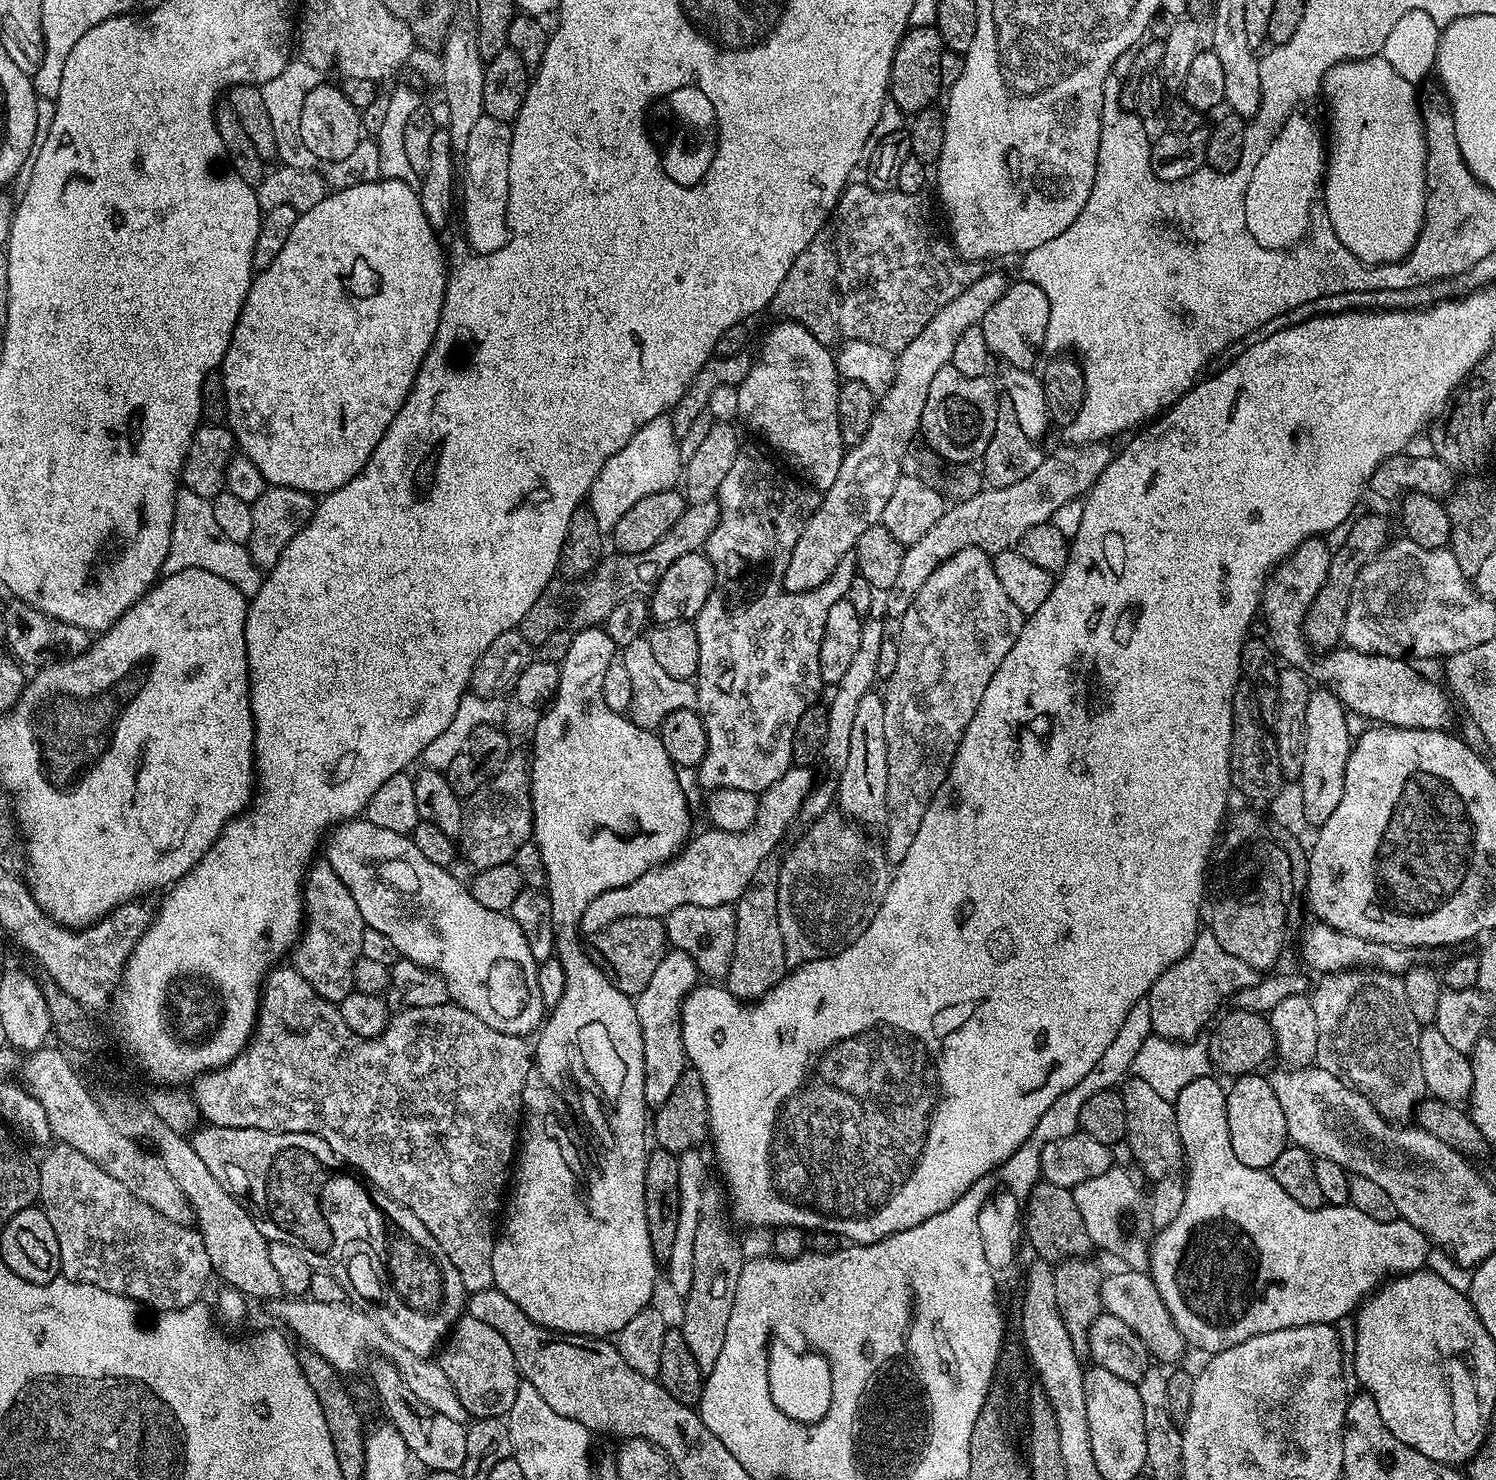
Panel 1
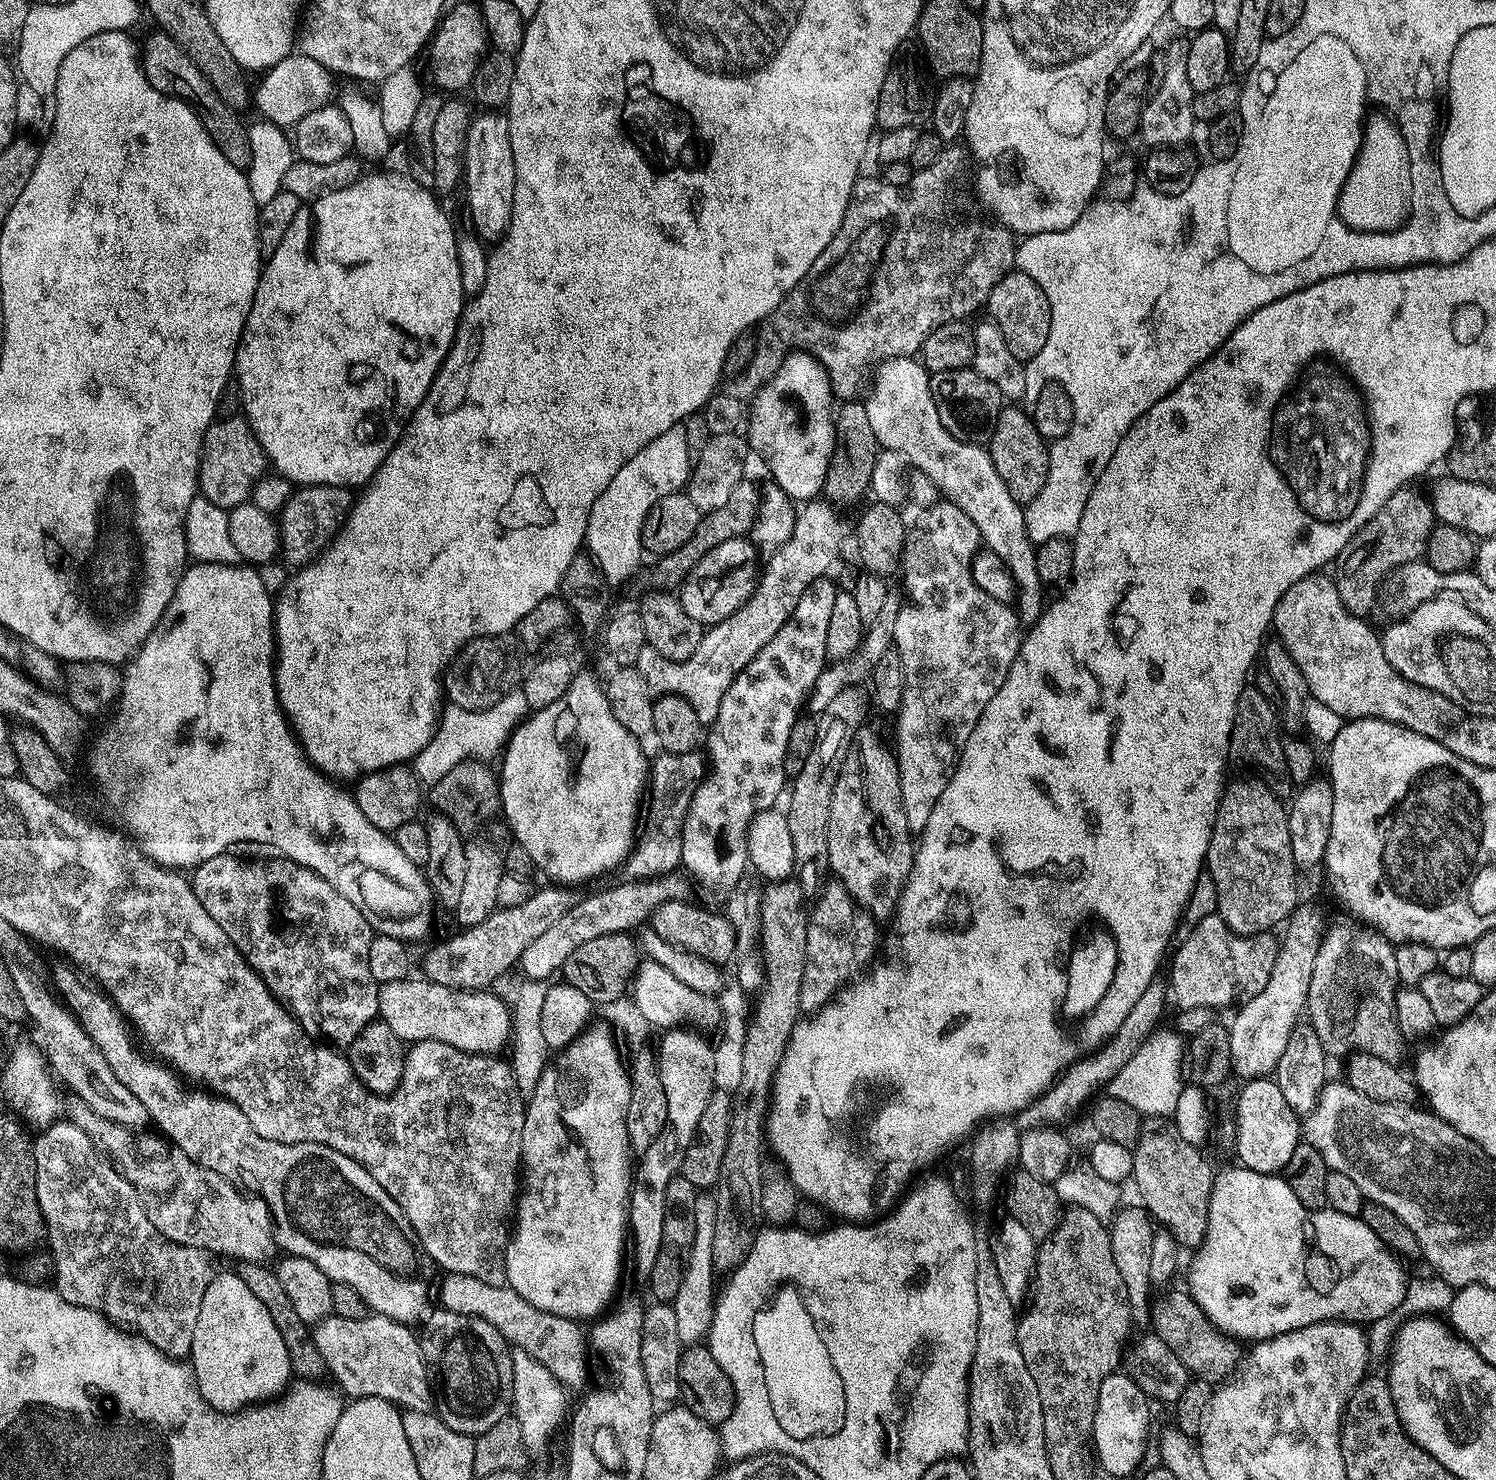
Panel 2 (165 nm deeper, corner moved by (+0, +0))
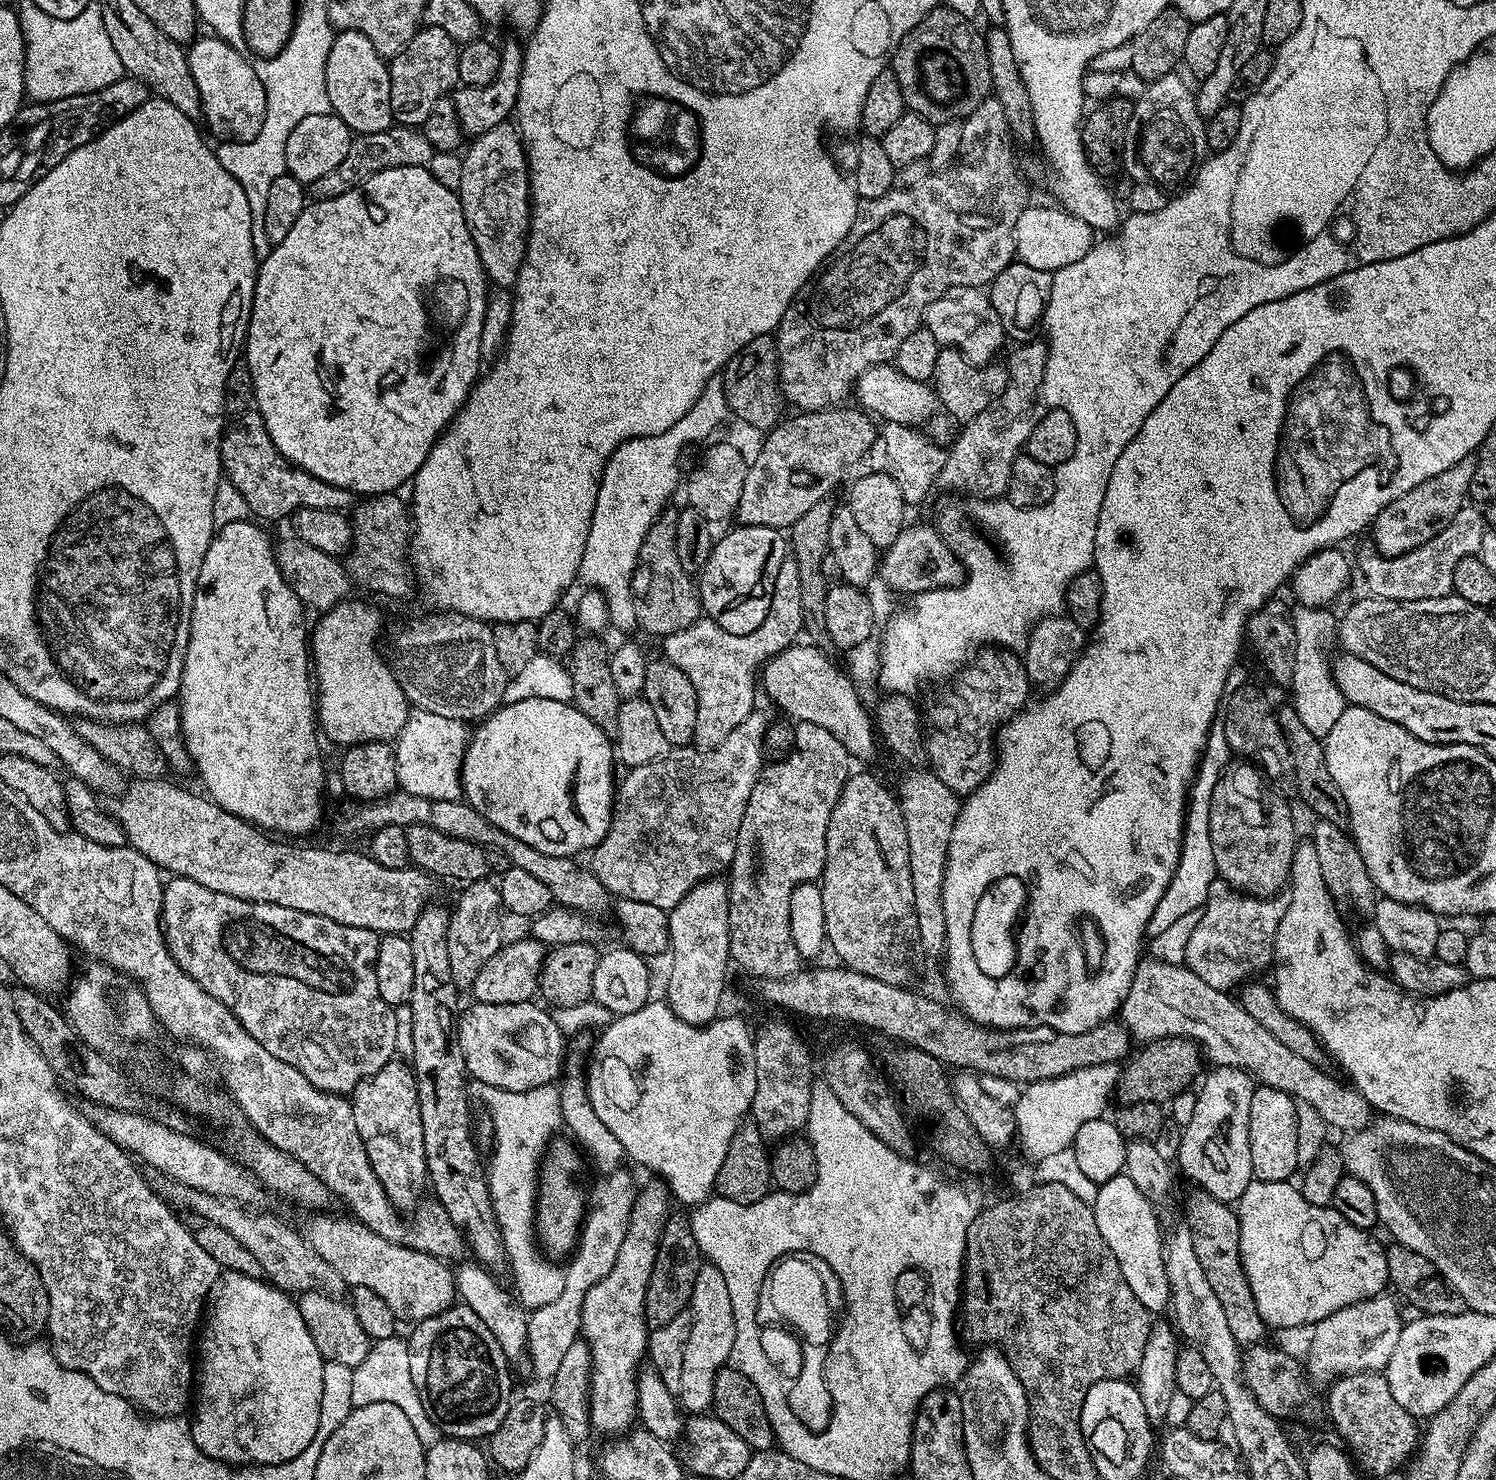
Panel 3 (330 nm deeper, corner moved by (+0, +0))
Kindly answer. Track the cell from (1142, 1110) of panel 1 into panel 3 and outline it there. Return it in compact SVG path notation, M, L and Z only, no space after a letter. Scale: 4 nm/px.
M1197 1191L1195 1195L1188 1204L1186 1217L1188 1228L1192 1231L1194 1254L1198 1254L1198 1262L1222 1305L1230 1334L1234 1334L1236 1343L1240 1346L1261 1343L1265 1339L1266 1325L1258 1314L1258 1306L1254 1306L1254 1294L1240 1261L1240 1220L1236 1217L1236 1208L1231 1203L1214 1198L1209 1192Z

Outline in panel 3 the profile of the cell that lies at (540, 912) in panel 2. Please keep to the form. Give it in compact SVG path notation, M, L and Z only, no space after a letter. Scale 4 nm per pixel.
M753 710L745 718L742 726L730 730L730 734L723 742L713 748L697 748L695 745L681 745L658 759L648 762L643 766L629 769L617 785L616 799L613 801L610 830L603 838L599 846L591 851L592 856L589 865L592 867L594 875L605 886L607 891L616 898L638 902L649 902L658 906L664 911L671 911L686 896L694 886L706 879L717 877L720 871L724 871L731 865L734 850L736 849L736 838L738 826L741 825L742 816L745 814L746 804L749 802L750 793L754 788L754 782L760 776L760 771L764 767L764 735L770 723L770 717L761 710Z

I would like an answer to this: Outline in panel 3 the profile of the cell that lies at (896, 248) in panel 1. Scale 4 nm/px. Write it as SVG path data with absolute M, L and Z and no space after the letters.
M989 98L983 100L976 109L973 110L968 116L963 117L962 120L962 146L958 146L958 159L952 163L948 168L941 168L939 170L933 171L932 175L926 178L926 182L922 182L918 186L913 188L896 188L891 192L882 194L882 198L874 198L873 200L865 200L859 205L856 221L854 226L850 226L850 234L846 234L846 238L842 243L836 247L836 251L824 261L819 272L815 276L812 276L807 280L807 282L802 286L802 290L797 296L792 299L790 306L786 310L786 314L782 314L782 322L776 328L774 333L774 339L776 342L776 349L778 350L778 358L780 359L780 391L782 393L783 399L788 400L790 403L796 407L796 410L800 412L821 412L824 408L830 408L839 405L841 402L853 395L856 379L862 375L866 370L870 370L874 366L879 364L887 364L889 362L895 361L896 352L899 350L899 346L910 334L913 334L916 328L921 327L922 321L924 319L925 311L928 305L933 304L935 300L943 296L945 292L951 292L953 288L978 288L983 289L985 286L991 285L994 278L998 278L998 274L1002 274L1002 270L1006 270L1006 266L1010 266L1017 259L1016 248L1015 248L1015 223L1018 221L1018 216L1022 214L1024 208L1030 204L1030 199L1028 199L1028 188L1024 185L1024 176L1020 173L1020 168L1016 165L1016 156L1012 153L1013 141L1010 139L1010 133L1006 122L1006 117L1002 112L1002 106L994 98Z

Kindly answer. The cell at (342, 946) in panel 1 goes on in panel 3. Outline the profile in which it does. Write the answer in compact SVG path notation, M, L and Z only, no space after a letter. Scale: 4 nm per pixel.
M172 876L164 886L164 938L172 957L178 962L178 966L190 978L194 978L214 998L218 998L238 1018L238 1022L251 1036L274 1058L282 1058L282 1062L290 1062L318 1090L332 1092L335 1096L347 1097L369 1076L378 1074L382 1066L386 1066L397 1055L396 1042L396 1008L393 1005L382 1002L382 994L378 994L378 974L376 963L378 962L378 946L381 933L374 930L366 930L358 926L344 926L342 922L334 922L325 916L318 914L306 914L302 910L290 910L290 906L278 906L277 904L255 904L242 898L234 898L230 894L218 894L214 890L206 890L206 886L198 886L185 876Z

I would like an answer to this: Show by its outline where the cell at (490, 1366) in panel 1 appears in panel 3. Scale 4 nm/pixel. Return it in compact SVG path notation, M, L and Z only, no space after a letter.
M453 1306L442 1314L431 1316L415 1325L412 1336L407 1337L410 1354L410 1378L414 1378L414 1386L418 1390L418 1398L426 1401L430 1415L445 1437L453 1440L479 1441L492 1435L498 1426L502 1426L502 1418L506 1418L506 1410L513 1402L512 1372L510 1362L504 1356L502 1346L486 1330L486 1325L474 1310L463 1306Z

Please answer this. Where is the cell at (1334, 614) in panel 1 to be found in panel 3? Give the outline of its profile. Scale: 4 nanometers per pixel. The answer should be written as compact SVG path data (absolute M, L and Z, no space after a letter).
M1475 455L1462 458L1462 462L1454 462L1454 466L1442 470L1442 474L1434 474L1434 478L1426 478L1426 482L1414 486L1414 490L1406 490L1402 498L1394 498L1394 502L1382 509L1370 525L1375 551L1383 556L1401 556L1430 542L1430 538L1438 535L1452 521L1458 510L1466 507L1475 465Z

